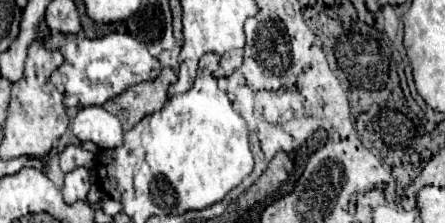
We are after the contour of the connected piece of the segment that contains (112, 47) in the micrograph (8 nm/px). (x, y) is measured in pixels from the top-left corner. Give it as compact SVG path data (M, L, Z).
M54 32L48 46L60 50L64 56L64 64L52 74L52 84L64 94L66 106L102 106L106 100L122 94L126 88L144 80L154 80L162 70L160 62L150 56L147 45L130 34L112 32L90 40L78 34Z

